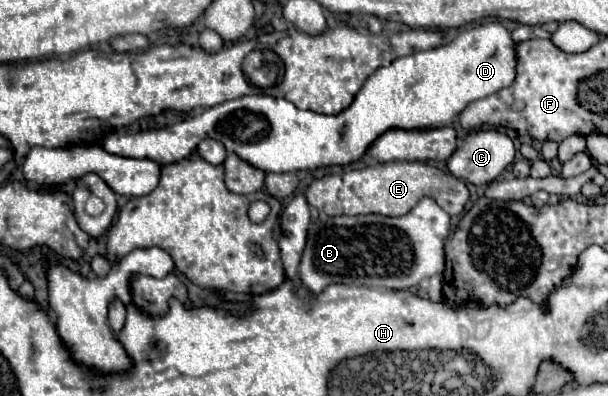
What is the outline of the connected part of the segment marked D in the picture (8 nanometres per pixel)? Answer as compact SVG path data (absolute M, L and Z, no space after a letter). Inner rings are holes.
M484 22L476 24L462 34L458 34L452 42L426 50L426 52L414 52L410 56L396 58L390 66L378 68L360 88L360 92L354 96L354 102L342 110L340 114L318 114L312 110L300 110L286 98L274 98L268 94L258 96L242 96L236 100L222 102L218 106L206 108L200 116L182 120L178 124L172 124L162 130L148 130L138 134L124 134L112 132L104 140L104 150L118 156L128 158L150 158L158 164L172 164L188 158L198 142L202 142L206 136L212 140L218 140L226 146L226 150L238 154L244 162L250 166L256 166L264 172L298 172L298 170L316 170L326 166L346 166L358 162L376 138L388 130L430 130L430 128L442 128L448 126L454 116L458 116L470 102L486 98L490 94L496 94L498 90L510 86L516 76L516 56L514 56L514 40L510 32L502 26L502 22Z

